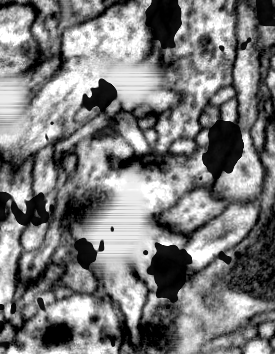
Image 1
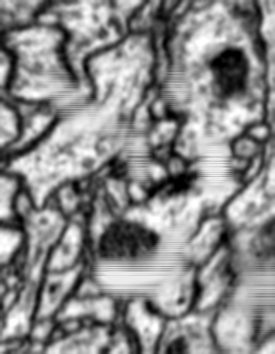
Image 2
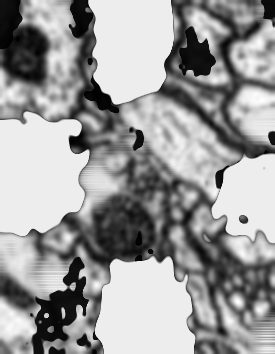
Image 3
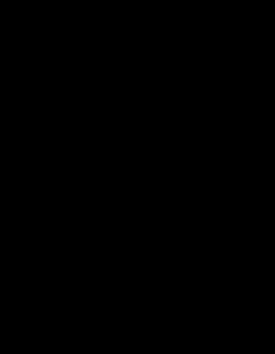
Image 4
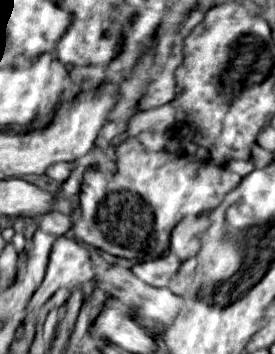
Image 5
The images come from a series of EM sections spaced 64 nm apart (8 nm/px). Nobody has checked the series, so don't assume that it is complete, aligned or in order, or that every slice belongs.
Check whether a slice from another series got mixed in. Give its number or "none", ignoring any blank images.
none

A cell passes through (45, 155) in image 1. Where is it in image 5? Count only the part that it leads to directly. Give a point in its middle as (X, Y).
(58, 172)

